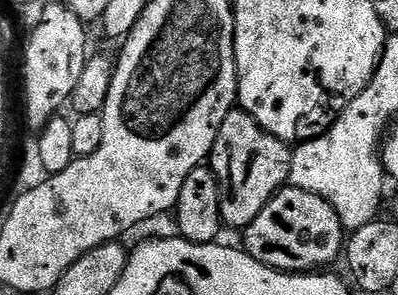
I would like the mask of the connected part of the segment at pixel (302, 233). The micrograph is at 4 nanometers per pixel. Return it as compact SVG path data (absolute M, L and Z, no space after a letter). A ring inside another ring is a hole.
M289 185L260 209L260 217L244 228L244 235L244 250L277 271L318 273L329 268L329 263L339 262L344 251L344 228L336 209L324 197Z

